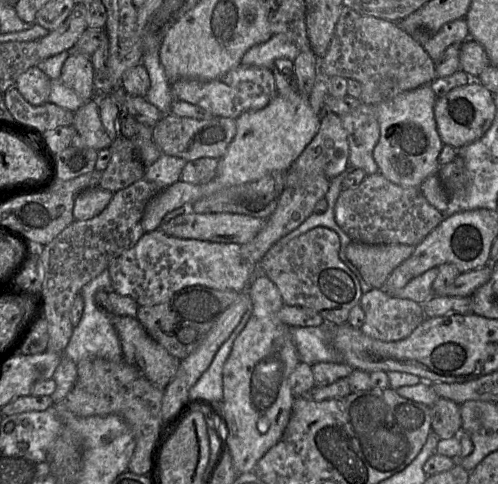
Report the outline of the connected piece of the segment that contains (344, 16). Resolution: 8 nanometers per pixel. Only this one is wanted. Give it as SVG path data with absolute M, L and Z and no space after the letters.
M343 6L320 69L328 76L341 76L361 83L362 103L376 105L401 92L429 85L436 79L435 64L423 46L393 21L361 15Z

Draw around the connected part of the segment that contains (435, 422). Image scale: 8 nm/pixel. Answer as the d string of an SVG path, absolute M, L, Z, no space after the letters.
M440 397L431 407L431 429L440 439L459 435L462 427L460 404Z

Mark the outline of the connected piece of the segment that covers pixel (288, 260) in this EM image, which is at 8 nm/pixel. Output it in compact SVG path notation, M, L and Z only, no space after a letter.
M315 227L288 243L275 243L258 263L259 271L278 288L284 305L308 307L316 311L328 325L347 323L350 310L360 304L362 289L356 275L339 257L340 239L329 228Z

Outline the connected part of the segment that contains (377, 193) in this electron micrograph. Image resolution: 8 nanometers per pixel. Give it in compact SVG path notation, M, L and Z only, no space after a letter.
M380 172L355 188L343 189L335 203L335 221L353 240L366 244L418 245L444 219L417 188L392 183Z

